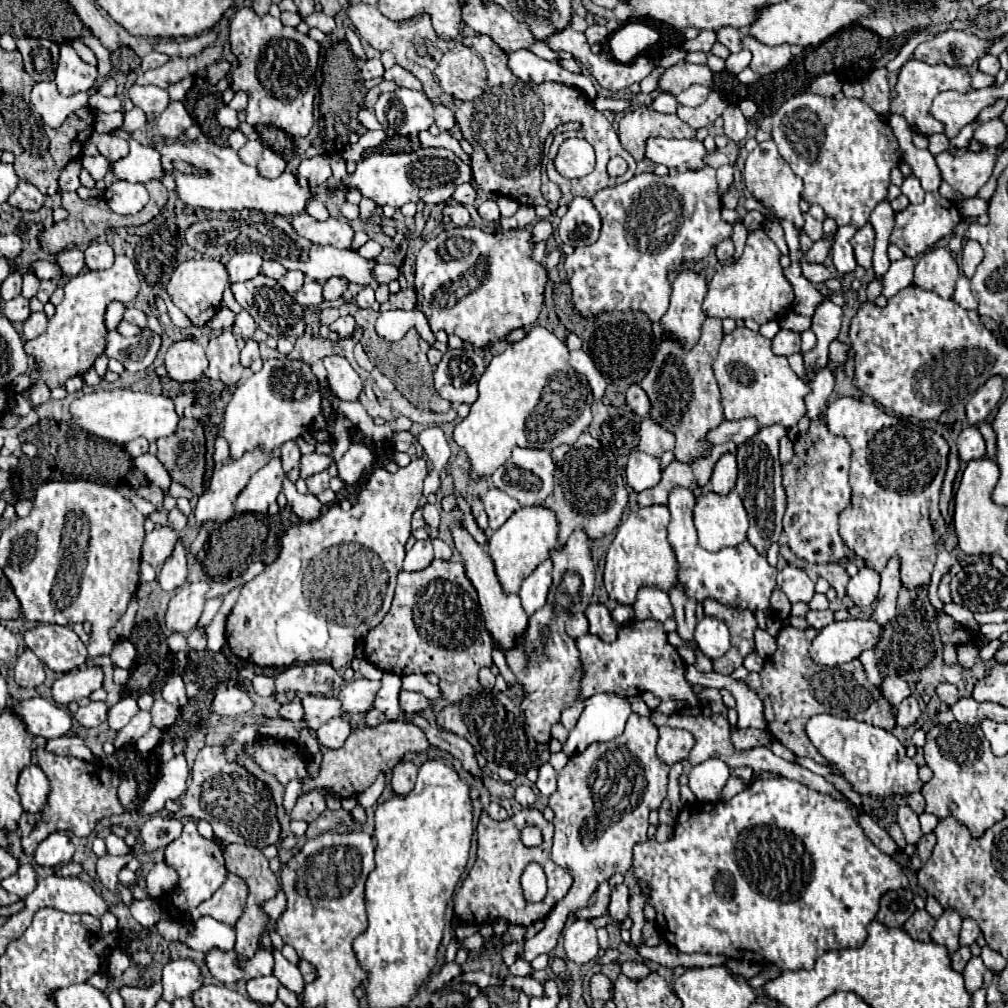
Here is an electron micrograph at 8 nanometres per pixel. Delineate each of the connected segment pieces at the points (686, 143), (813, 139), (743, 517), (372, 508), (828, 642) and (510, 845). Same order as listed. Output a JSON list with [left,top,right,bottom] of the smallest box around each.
[[645,137,707,171],[773,93,901,229],[693,491,749,551],[225,457,427,669],[809,619,883,667],[453,809,573,927]]

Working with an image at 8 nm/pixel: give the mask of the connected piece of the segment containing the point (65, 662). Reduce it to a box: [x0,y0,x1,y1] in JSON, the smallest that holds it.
[25,625,87,673]

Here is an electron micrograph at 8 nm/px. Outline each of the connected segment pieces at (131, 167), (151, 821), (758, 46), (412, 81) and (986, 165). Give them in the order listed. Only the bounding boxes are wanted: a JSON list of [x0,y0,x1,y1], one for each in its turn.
[[109,139,167,183],[141,813,183,853],[743,35,791,75],[385,65,423,92],[935,147,999,197]]

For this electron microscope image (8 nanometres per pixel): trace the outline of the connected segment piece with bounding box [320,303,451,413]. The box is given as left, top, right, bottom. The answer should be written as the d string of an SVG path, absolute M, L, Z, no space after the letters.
M345 303L338 308L323 309L320 314L320 322L322 325L330 326L339 317L351 315L355 318L357 325L363 329L361 333L361 339L359 343L363 345L367 357L371 359L371 363L385 375L393 381L393 385L397 387L397 391L407 397L415 407L419 409L429 409L429 411L435 411L435 413L445 413L451 409L451 403L445 401L433 387L433 369L427 361L427 355L421 353L419 349L419 335L415 329L409 329L409 333L397 341L397 343L389 343L385 341L383 337L379 337L375 333L375 311L373 309L361 309L353 303Z

